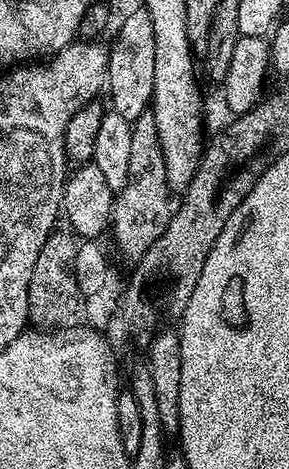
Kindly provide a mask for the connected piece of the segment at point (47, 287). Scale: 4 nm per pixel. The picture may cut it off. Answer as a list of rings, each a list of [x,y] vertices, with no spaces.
[[[55,230],[44,242],[40,258],[36,258],[36,266],[32,266],[32,282],[28,282],[28,320],[35,329],[57,329],[65,312],[85,310],[88,300],[76,284],[73,270],[79,243],[79,237],[70,230]]]

